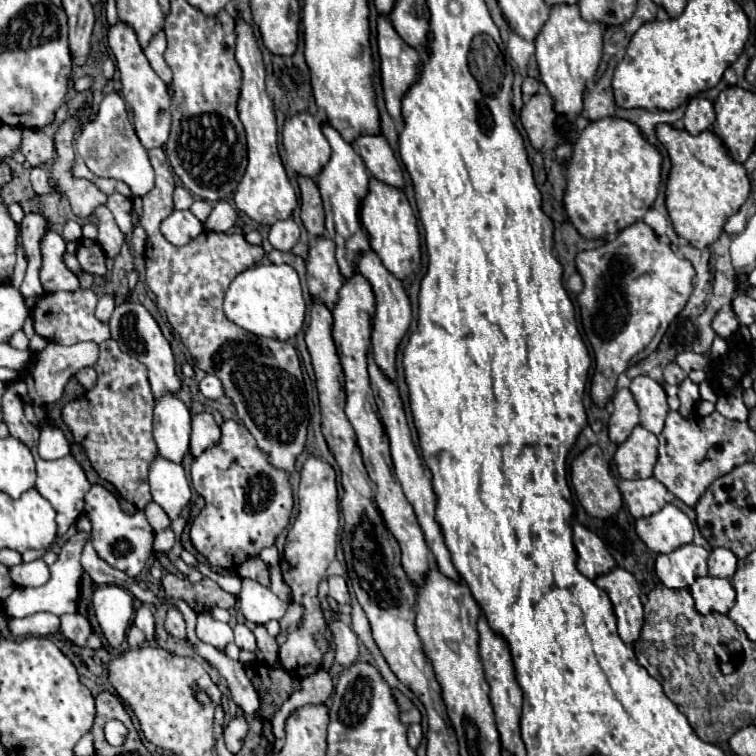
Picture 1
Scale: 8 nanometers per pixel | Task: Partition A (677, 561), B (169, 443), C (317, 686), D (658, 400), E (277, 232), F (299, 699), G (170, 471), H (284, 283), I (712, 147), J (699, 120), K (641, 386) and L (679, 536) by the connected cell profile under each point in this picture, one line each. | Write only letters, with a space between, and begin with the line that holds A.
A
B
C F
D K
E
G
H
I
J
L

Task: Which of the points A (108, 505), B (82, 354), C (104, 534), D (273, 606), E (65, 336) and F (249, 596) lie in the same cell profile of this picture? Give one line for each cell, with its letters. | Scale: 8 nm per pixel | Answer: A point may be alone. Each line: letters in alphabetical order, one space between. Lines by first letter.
A C
B
D F
E

